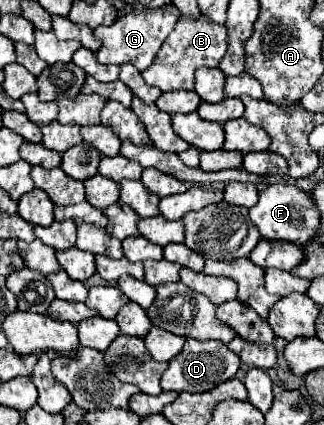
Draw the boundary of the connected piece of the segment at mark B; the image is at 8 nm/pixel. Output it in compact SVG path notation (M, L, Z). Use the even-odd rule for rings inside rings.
M181 17L175 23L171 35L163 41L159 53L155 55L153 63L141 73L147 85L159 87L163 93L167 91L191 91L193 89L193 73L199 67L217 67L227 51L227 29L225 25L217 25L209 21L209 17Z

